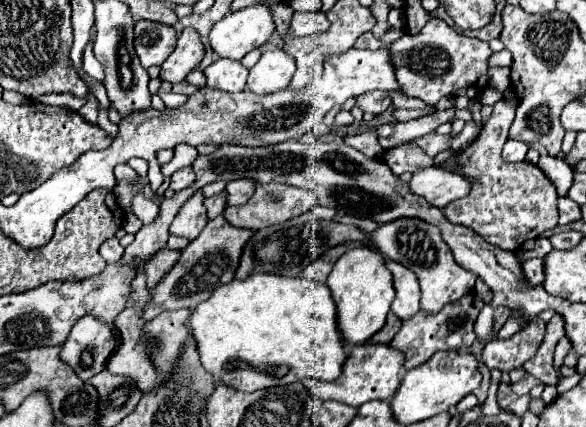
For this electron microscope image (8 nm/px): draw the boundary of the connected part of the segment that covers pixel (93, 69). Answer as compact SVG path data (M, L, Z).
M92 33L90 42L86 44L86 50L84 50L84 56L82 56L82 66L84 66L84 72L96 80L102 80L104 78L104 70L100 68L100 62L94 58L92 54L92 44L94 44L95 33Z

